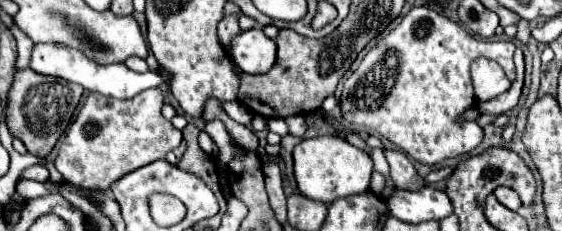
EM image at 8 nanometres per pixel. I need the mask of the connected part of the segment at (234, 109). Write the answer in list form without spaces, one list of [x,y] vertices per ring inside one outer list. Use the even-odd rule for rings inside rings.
[[[233,101],[233,103],[225,103],[225,113],[237,121],[237,123],[243,123],[243,125],[249,125],[251,119],[253,119],[253,113],[239,101]]]

